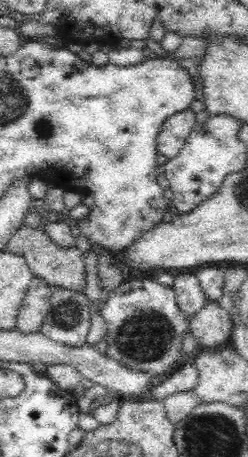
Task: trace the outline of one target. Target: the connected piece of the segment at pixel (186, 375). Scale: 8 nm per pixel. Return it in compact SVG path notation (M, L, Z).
M188 363L173 372L162 384L150 387L143 398L162 402L167 396L191 391L196 386L198 375L197 368L193 363Z

